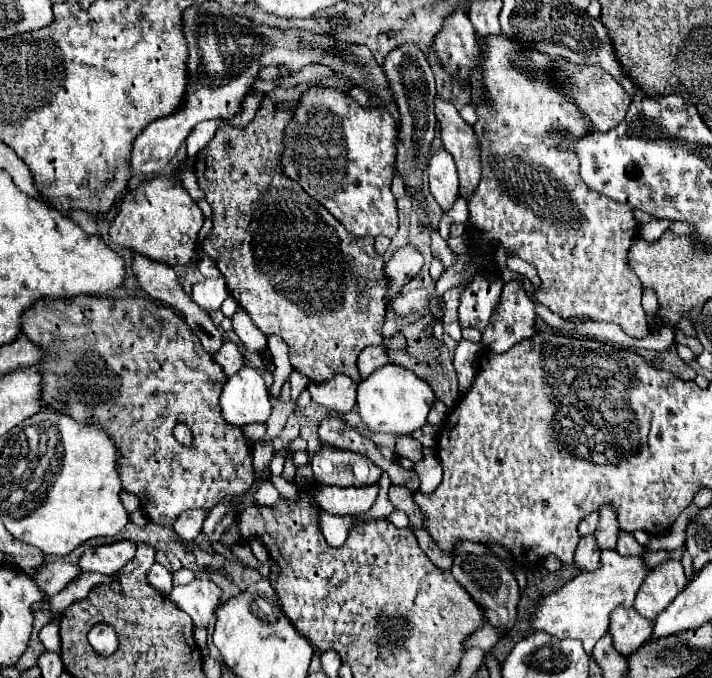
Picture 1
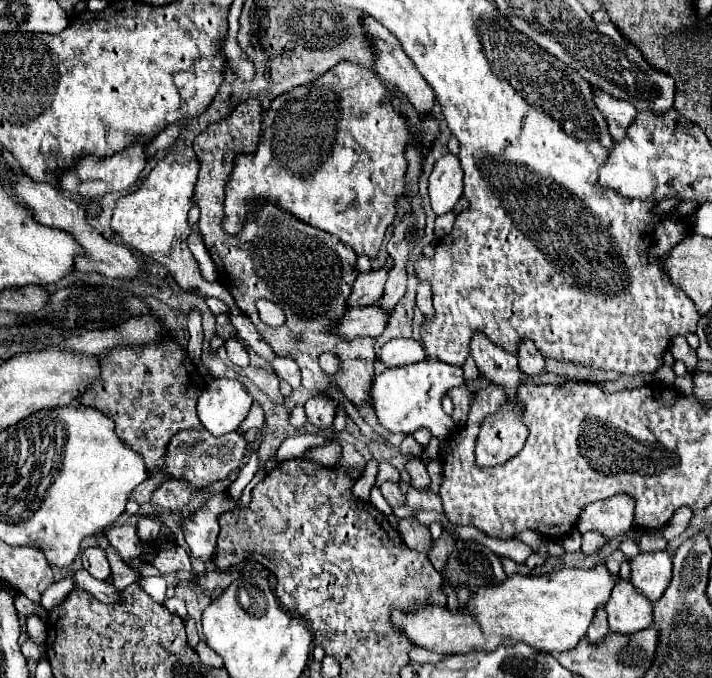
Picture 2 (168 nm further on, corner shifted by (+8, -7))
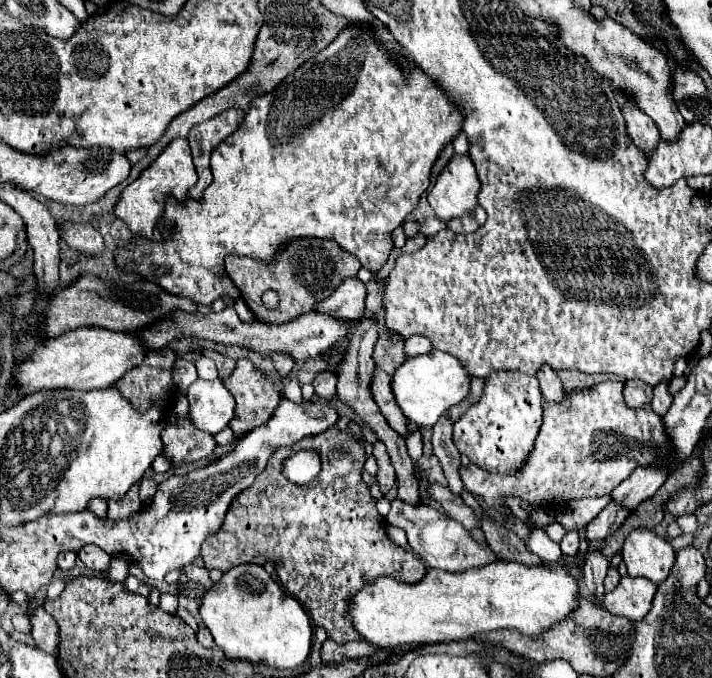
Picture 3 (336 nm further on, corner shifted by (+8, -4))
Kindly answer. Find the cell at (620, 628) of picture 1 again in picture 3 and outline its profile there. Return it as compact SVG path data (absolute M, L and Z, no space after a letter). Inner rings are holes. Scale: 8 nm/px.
M626 575L620 579L614 591L606 593L602 607L612 615L630 619L632 623L642 621L650 611L654 593L656 593L656 585L652 581L646 581L644 577L636 579Z

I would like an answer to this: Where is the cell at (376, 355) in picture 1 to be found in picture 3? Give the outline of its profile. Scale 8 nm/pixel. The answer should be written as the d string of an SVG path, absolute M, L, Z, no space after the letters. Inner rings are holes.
M414 335L414 337L408 337L406 343L404 343L404 353L408 357L414 357L414 355L422 355L422 353L430 353L432 345L426 337L422 335Z

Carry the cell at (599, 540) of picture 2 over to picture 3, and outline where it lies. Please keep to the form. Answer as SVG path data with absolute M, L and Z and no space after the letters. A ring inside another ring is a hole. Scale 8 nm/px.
M608 503L588 525L586 525L586 539L588 541L602 541L612 535L622 521L628 517L626 509L618 509L618 505Z

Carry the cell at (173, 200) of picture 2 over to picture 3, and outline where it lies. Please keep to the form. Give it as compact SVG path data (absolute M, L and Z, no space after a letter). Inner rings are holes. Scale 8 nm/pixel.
M178 137L160 153L160 157L134 183L130 183L122 191L122 195L114 207L114 213L122 221L126 221L126 225L132 233L160 243L160 241L164 241L164 235L160 231L160 221L162 221L168 197L178 199L178 203L186 201L186 193L196 183L196 179L198 177L196 177L196 169L192 163L188 139Z

